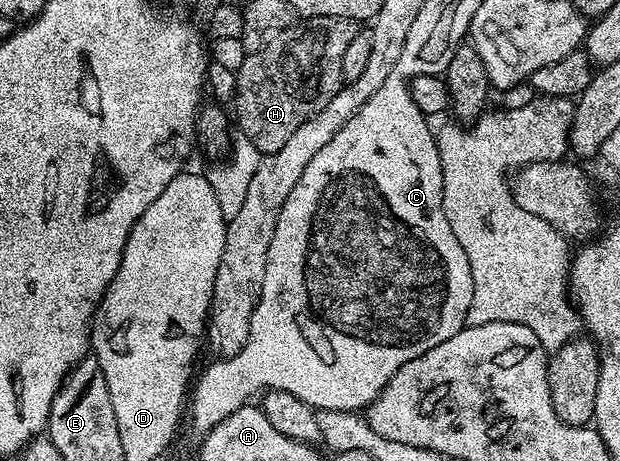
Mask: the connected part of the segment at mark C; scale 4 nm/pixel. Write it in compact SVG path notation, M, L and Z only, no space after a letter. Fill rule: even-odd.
M396 72L393 75L389 75L389 79L385 79L385 83L381 83L381 87L378 91L347 120L345 127L341 127L341 131L337 131L337 135L333 135L333 139L329 139L329 143L325 143L325 147L309 161L309 167L305 167L301 179L297 179L297 187L293 187L293 191L289 191L289 199L285 199L285 207L281 207L281 215L277 219L277 231L273 231L273 243L269 243L269 259L265 263L265 283L261 287L259 302L255 304L253 319L249 323L249 339L245 343L243 350L237 355L226 359L215 359L215 362L204 371L196 387L194 384L191 395L193 405L191 407L190 404L189 413L191 409L191 429L196 433L196 438L202 439L206 437L209 431L213 431L213 427L217 427L217 423L221 423L221 419L227 419L229 415L233 415L233 411L237 411L241 406L248 404L248 402L252 400L251 393L257 392L256 394L258 394L260 391L280 389L286 393L291 393L297 399L301 399L305 403L309 403L315 410L362 410L375 400L379 392L387 386L391 376L393 376L402 365L409 363L409 359L417 359L417 355L425 355L425 351L437 347L437 343L445 343L445 339L457 335L459 330L464 328L467 320L467 312L469 311L469 303L473 299L473 275L469 267L469 259L465 255L465 251L461 251L461 243L457 243L457 239L449 227L449 219L443 210L443 168L441 167L441 159L439 158L440 146L437 144L437 141L435 145L435 137L431 134L430 127L427 126L427 124L429 124L428 118L419 110L417 103L413 103L410 84L408 84L406 80L402 81L401 77L402 76Z

